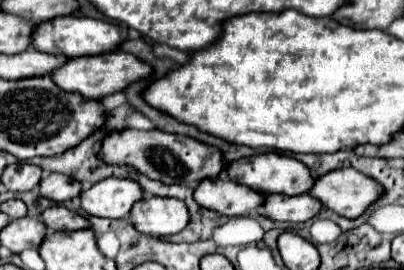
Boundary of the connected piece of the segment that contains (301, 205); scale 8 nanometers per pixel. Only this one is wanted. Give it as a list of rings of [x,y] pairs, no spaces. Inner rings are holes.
[[[300,194],[300,196],[266,196],[266,204],[262,212],[276,220],[276,222],[306,222],[314,218],[324,206],[320,204],[318,198],[310,194]]]

